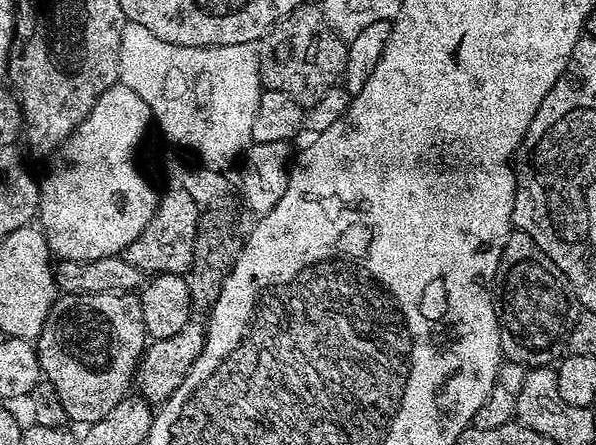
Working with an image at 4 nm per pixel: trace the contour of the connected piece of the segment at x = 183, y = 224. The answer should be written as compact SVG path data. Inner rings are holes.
M171 187L167 194L158 198L153 219L145 223L145 231L129 243L125 256L133 267L137 267L145 275L157 273L187 274L193 263L193 243L197 235L201 206L189 195L189 191Z

